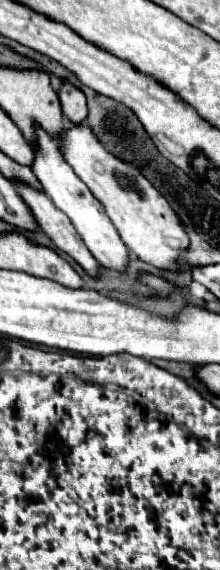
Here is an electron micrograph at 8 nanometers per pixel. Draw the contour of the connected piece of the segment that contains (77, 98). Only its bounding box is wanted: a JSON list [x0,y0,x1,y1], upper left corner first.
[58,81,86,123]

